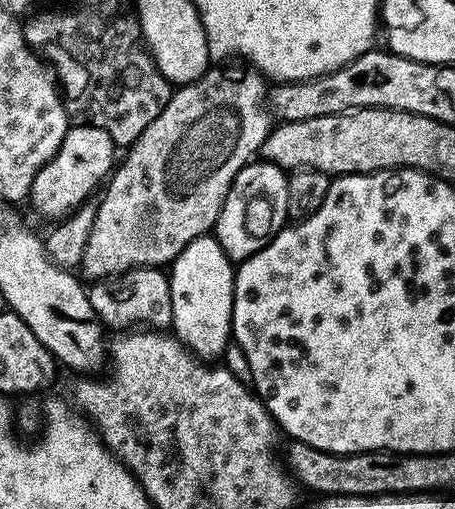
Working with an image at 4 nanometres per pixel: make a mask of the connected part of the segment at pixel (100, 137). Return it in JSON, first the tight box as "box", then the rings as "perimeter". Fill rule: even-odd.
{"box":[30,124,114,219],"perimeter":[[[73,124],[69,128],[66,139],[62,139],[62,147],[43,165],[34,177],[30,202],[44,217],[63,219],[69,213],[80,208],[89,200],[88,197],[96,189],[96,184],[103,182],[113,172],[112,161],[114,146],[110,135],[93,125]]]}

